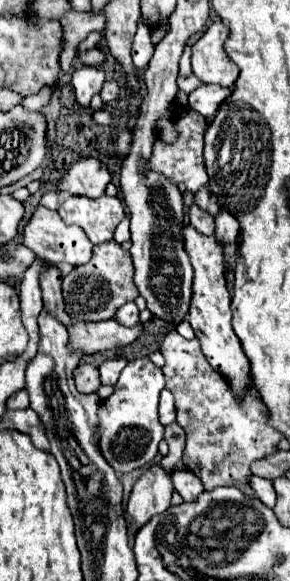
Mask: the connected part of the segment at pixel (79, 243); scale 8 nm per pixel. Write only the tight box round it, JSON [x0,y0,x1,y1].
[23,206,93,266]

